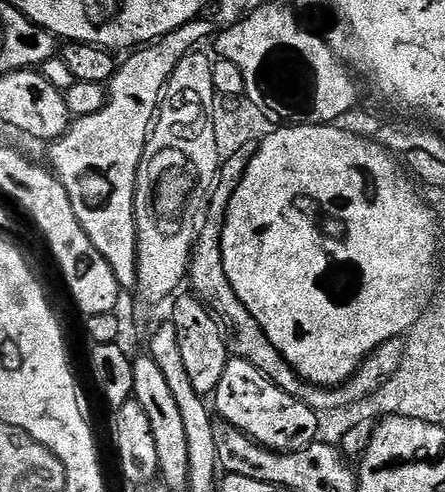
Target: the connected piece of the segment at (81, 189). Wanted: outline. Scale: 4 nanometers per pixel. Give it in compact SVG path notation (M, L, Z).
M197 17L191 19L186 25L182 25L178 29L174 29L174 33L166 33L161 39L155 43L141 46L139 49L133 50L127 56L128 60L121 62L116 68L115 75L112 76L106 87L106 102L102 109L98 109L98 113L90 113L90 117L82 117L75 121L69 122L67 131L58 139L51 140L48 151L47 162L50 164L50 170L53 175L59 179L60 184L66 189L66 193L70 197L70 205L74 205L74 217L78 217L78 225L82 225L82 229L86 233L86 237L90 237L90 241L94 245L94 249L98 249L98 253L102 253L102 257L106 257L106 261L110 265L110 269L114 269L114 277L120 282L121 288L130 289L136 287L136 254L138 253L138 237L136 236L136 174L140 168L140 162L144 156L144 146L148 140L148 132L151 131L153 122L158 114L158 108L165 87L168 86L168 78L174 73L174 69L178 65L178 61L182 61L188 55L193 54L197 50L196 47L203 39L211 40L217 34L218 27L211 18Z

